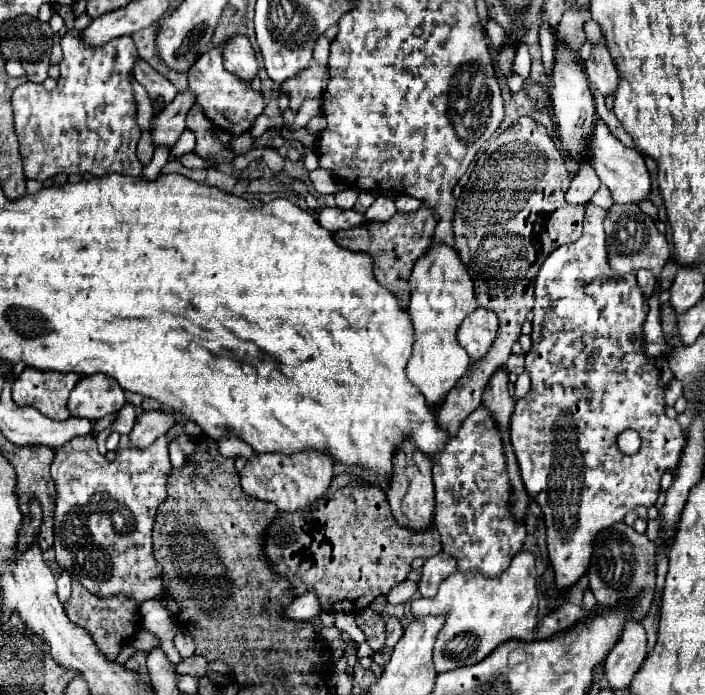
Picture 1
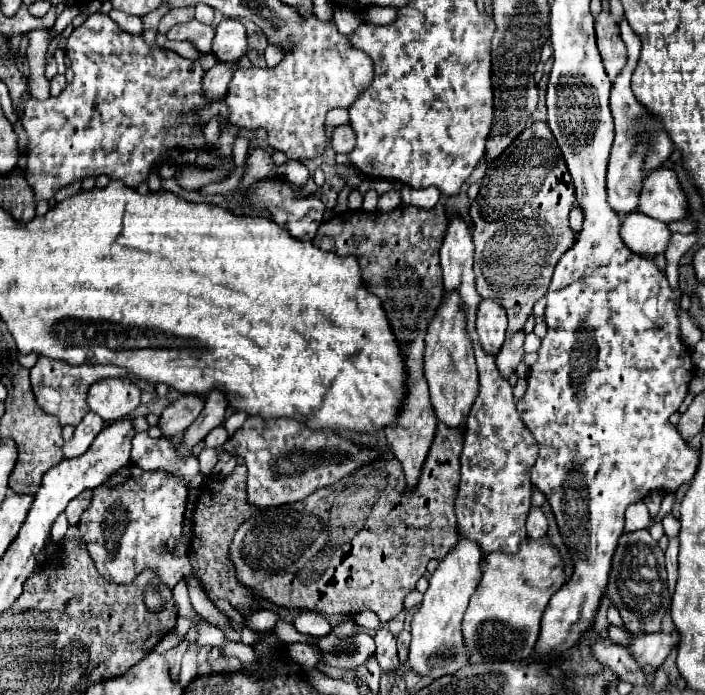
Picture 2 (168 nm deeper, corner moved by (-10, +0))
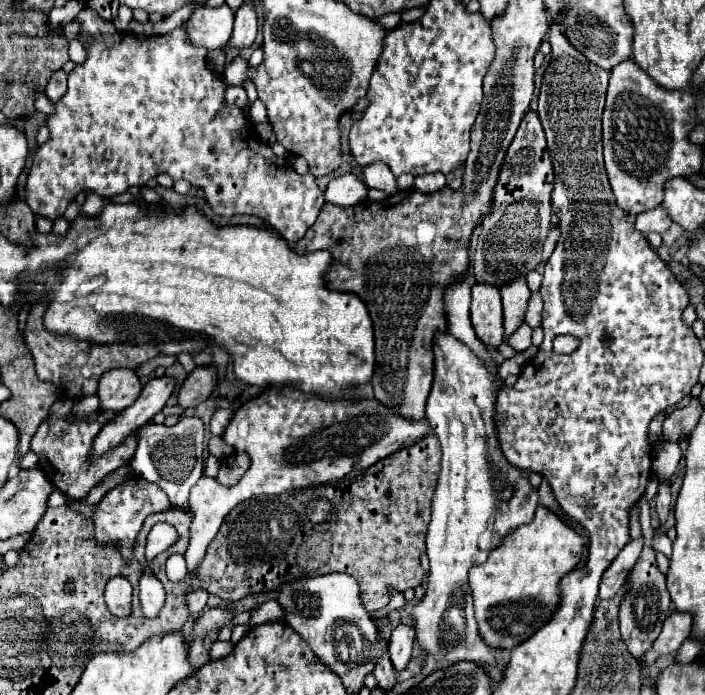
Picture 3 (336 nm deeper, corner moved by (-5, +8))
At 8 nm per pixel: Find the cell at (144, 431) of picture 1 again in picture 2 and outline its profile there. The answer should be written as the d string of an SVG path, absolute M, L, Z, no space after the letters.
M190 395L178 397L160 415L158 427L162 431L162 437L174 437L174 435L182 433L186 427L190 427L194 423L194 419L202 411L202 407L204 407L204 399L200 399L200 397L190 397Z

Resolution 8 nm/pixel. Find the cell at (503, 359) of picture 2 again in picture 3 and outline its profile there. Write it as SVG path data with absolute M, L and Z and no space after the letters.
M515 277L509 281L509 285L501 285L501 297L503 297L503 313L505 313L505 335L511 335L525 317L525 309L529 303L529 287L525 277Z

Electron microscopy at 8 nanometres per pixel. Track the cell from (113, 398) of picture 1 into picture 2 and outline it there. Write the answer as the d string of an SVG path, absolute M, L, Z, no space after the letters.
M128 377L96 381L88 391L88 407L106 423L118 421L140 405L140 389Z

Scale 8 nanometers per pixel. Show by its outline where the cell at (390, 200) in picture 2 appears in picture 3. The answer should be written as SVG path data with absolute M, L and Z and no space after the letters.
M375 161L373 165L365 165L365 169L363 169L363 181L371 189L381 189L385 193L397 193L395 175L381 161Z

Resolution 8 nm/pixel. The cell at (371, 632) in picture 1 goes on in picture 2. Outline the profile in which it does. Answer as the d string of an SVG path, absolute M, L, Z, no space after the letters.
M378 629L374 641L376 641L376 657L382 671L398 669L400 661L396 655L396 637L388 629Z

